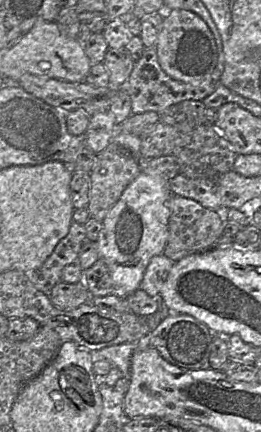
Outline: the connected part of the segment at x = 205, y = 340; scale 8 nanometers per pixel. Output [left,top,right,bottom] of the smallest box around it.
[149,314,217,370]

